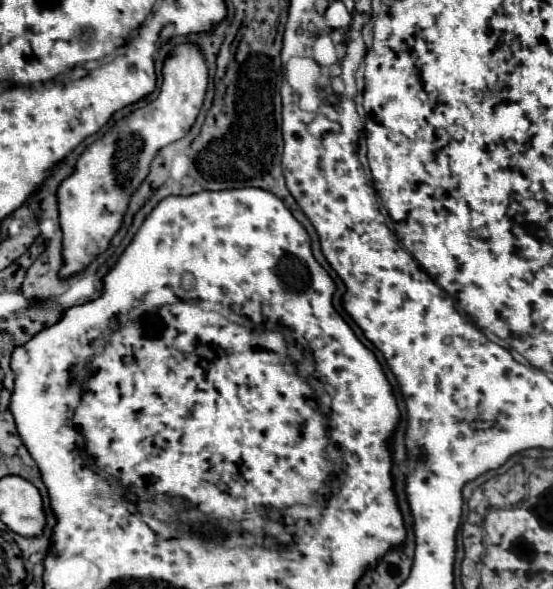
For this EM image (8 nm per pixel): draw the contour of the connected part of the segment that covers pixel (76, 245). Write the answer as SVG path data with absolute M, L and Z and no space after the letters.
M186 43L186 45L176 47L174 53L166 59L162 73L164 73L164 83L162 83L162 91L160 91L158 99L152 101L150 105L142 107L142 109L136 109L124 121L118 121L102 139L88 145L88 149L82 153L82 157L76 163L76 171L58 189L60 227L62 227L62 233L64 233L62 267L58 271L60 279L66 279L74 273L80 273L100 253L104 253L108 249L112 237L122 227L124 213L128 209L128 201L130 201L132 193L140 187L140 183L148 177L150 163L156 157L156 153L162 147L182 139L190 131L190 127L194 125L194 121L196 121L196 117L202 109L206 87L208 87L208 75L206 75L206 63L202 63L202 53L198 51L196 45Z

